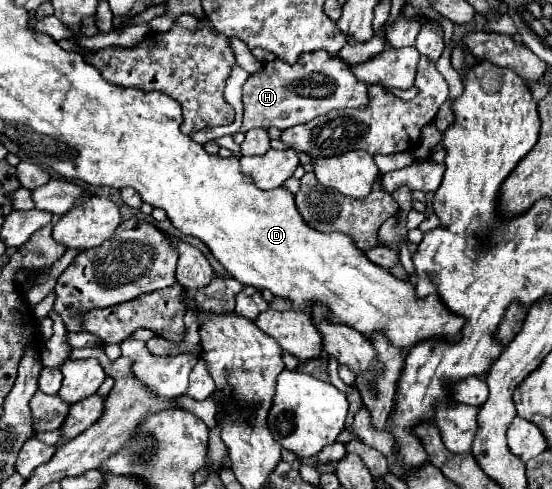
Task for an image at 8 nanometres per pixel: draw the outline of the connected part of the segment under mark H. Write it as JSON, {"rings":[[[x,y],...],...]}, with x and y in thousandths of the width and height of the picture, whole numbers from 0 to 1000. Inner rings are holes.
{"rings":[[[563,106],[542,115],[534,131],[520,131],[516,123],[491,123],[480,131],[476,143],[455,151],[440,176],[440,213],[444,213],[444,237],[440,237],[440,270],[455,262],[527,262],[538,254],[549,254],[556,245],[567,245],[571,237],[592,233],[596,225],[611,221],[658,221],[665,217],[665,172],[643,160],[643,151],[632,143],[632,131],[614,115],[592,115],[592,106]]]}

